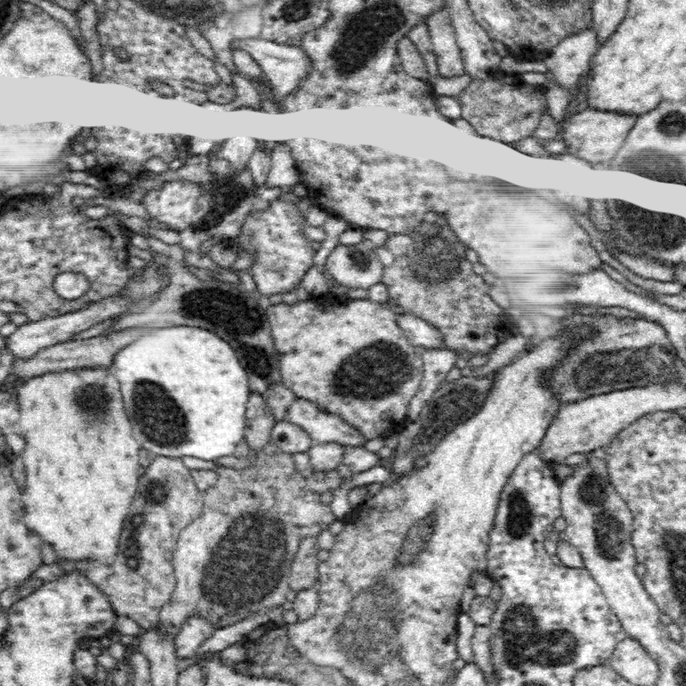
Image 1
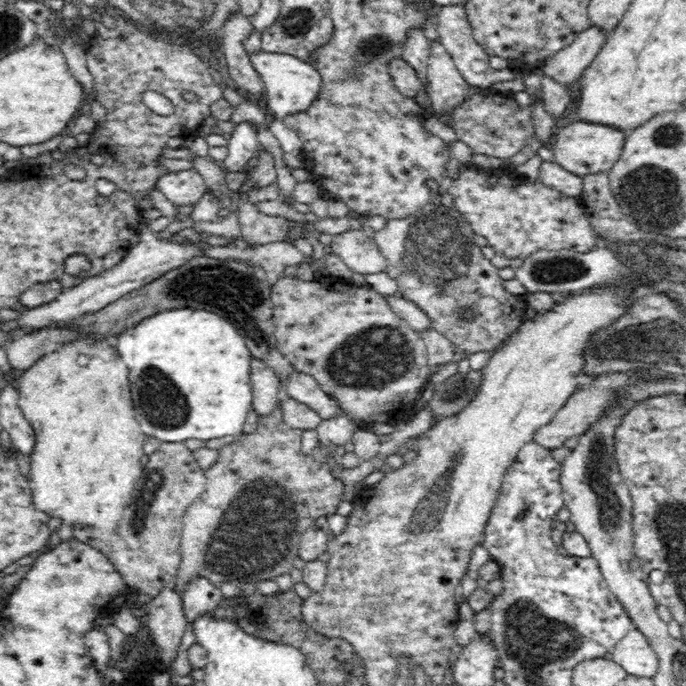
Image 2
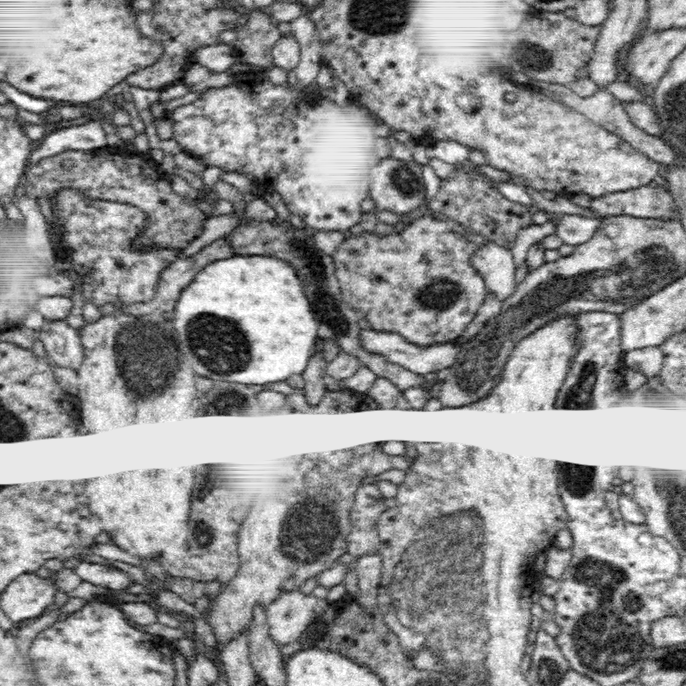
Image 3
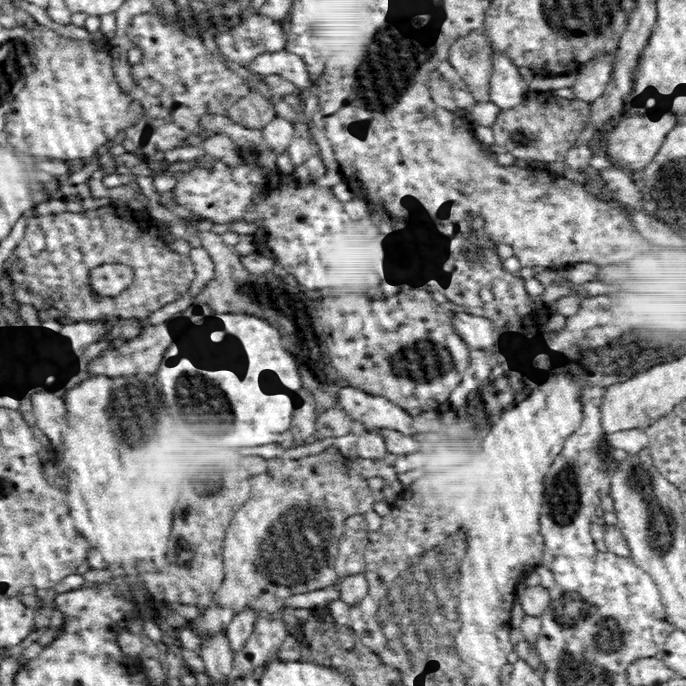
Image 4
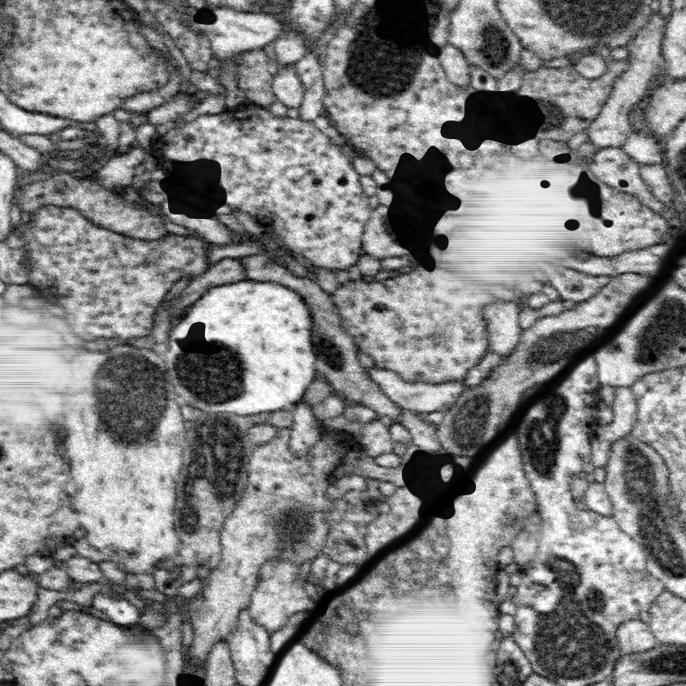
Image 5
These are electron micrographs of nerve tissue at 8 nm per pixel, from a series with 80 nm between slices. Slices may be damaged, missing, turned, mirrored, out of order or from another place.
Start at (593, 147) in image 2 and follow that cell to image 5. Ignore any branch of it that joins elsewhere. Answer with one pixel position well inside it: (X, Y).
(676, 99)

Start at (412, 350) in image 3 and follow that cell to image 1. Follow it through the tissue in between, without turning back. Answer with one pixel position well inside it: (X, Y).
(325, 428)

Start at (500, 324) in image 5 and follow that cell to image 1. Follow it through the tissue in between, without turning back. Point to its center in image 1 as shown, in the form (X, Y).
(422, 334)

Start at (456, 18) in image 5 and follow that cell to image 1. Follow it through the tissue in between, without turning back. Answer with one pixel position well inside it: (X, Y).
(441, 32)

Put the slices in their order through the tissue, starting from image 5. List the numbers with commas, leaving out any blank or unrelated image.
5, 3, 4, 1, 2

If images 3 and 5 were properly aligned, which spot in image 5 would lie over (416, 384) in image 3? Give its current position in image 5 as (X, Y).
(414, 426)

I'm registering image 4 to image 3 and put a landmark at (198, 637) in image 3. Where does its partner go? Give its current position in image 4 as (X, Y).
(176, 656)

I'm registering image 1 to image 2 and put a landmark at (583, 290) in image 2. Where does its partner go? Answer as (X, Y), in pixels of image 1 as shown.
(579, 309)

